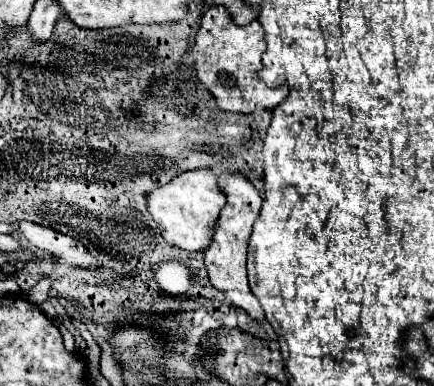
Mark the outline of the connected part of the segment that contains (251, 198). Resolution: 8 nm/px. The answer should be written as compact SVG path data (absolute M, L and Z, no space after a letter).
M221 173L217 179L219 187L223 189L227 203L221 209L217 221L215 221L215 229L213 229L213 239L211 245L205 249L205 267L209 271L209 279L211 283L221 289L225 293L225 301L245 309L253 319L265 319L265 313L261 309L259 299L251 293L249 283L247 283L247 243L249 243L249 235L251 235L251 227L255 223L255 219L259 217L263 199L259 195L259 189L251 183L247 173Z

